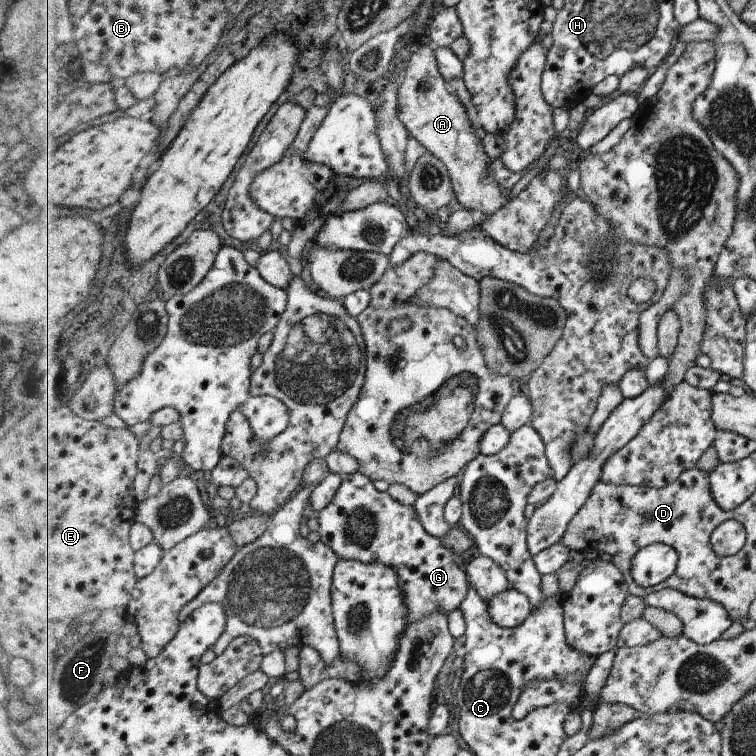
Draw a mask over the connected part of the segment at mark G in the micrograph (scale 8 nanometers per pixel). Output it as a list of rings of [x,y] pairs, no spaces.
[[[359,471],[344,477],[343,484],[339,487],[335,498],[331,500],[331,504],[320,510],[316,516],[319,522],[317,531],[320,533],[321,541],[333,547],[341,559],[351,559],[365,564],[379,562],[397,570],[397,574],[403,578],[403,590],[407,608],[409,608],[409,620],[407,620],[405,632],[413,622],[427,618],[437,610],[451,616],[465,602],[469,594],[470,582],[466,570],[463,570],[457,562],[456,553],[447,547],[442,539],[429,534],[429,531],[421,524],[414,506],[397,502],[388,490],[380,492],[375,488],[372,478]]]

